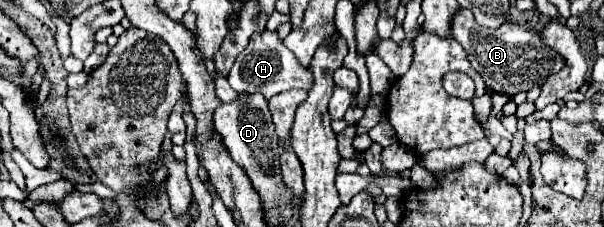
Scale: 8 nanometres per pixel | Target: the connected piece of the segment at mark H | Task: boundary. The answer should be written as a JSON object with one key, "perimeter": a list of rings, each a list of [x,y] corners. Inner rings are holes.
{"perimeter":[[[259,31],[259,33],[253,33],[247,47],[239,53],[239,59],[235,59],[231,71],[229,71],[229,85],[239,91],[239,93],[261,93],[265,95],[267,99],[271,99],[273,95],[281,93],[281,91],[287,91],[287,89],[293,89],[293,87],[299,87],[299,89],[309,89],[311,87],[311,71],[309,69],[303,69],[299,65],[299,61],[295,59],[295,55],[281,43],[277,31]]]}

